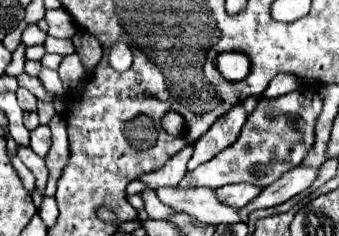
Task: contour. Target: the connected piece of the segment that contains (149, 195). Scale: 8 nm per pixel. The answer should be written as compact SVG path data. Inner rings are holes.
M147 188L141 192L141 197L144 201L144 208L148 213L149 218L155 220L167 219L167 217L161 216L161 214L162 212L165 212L165 209L168 211L168 208L160 203L159 199L155 196L156 193L152 189Z

